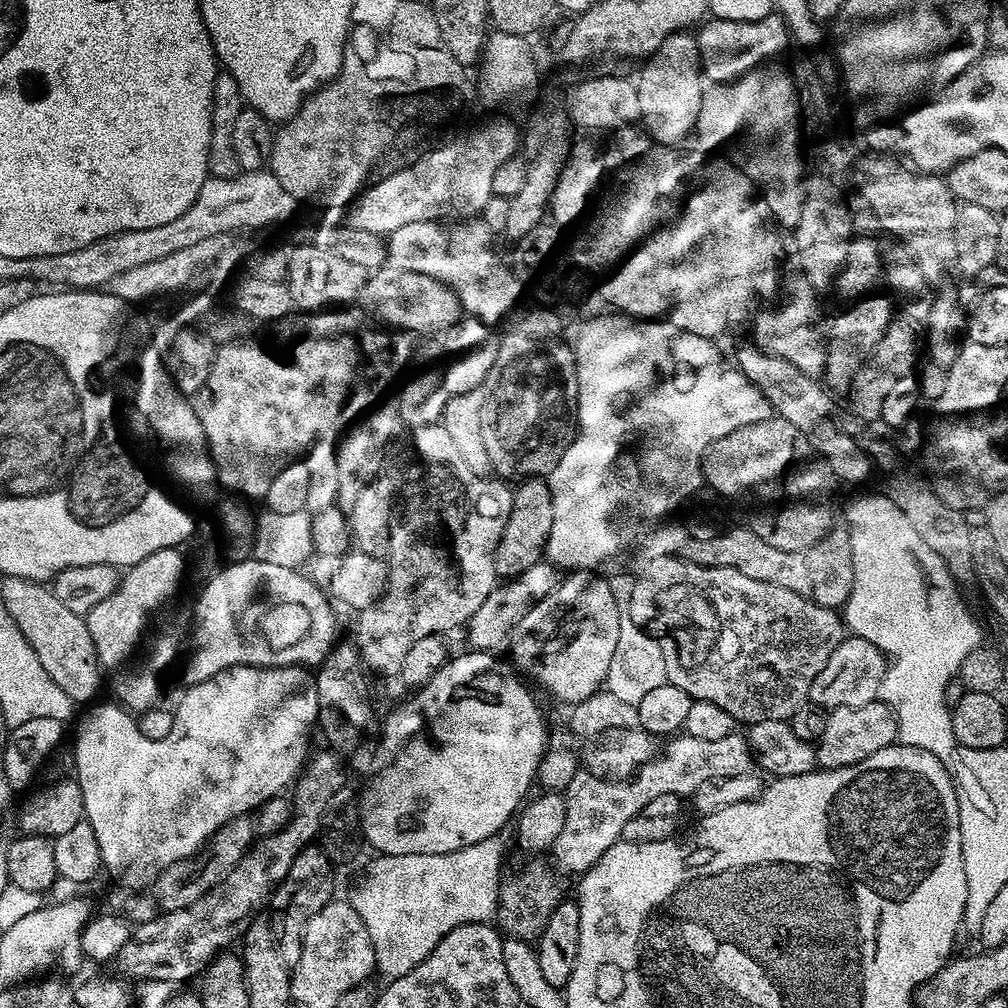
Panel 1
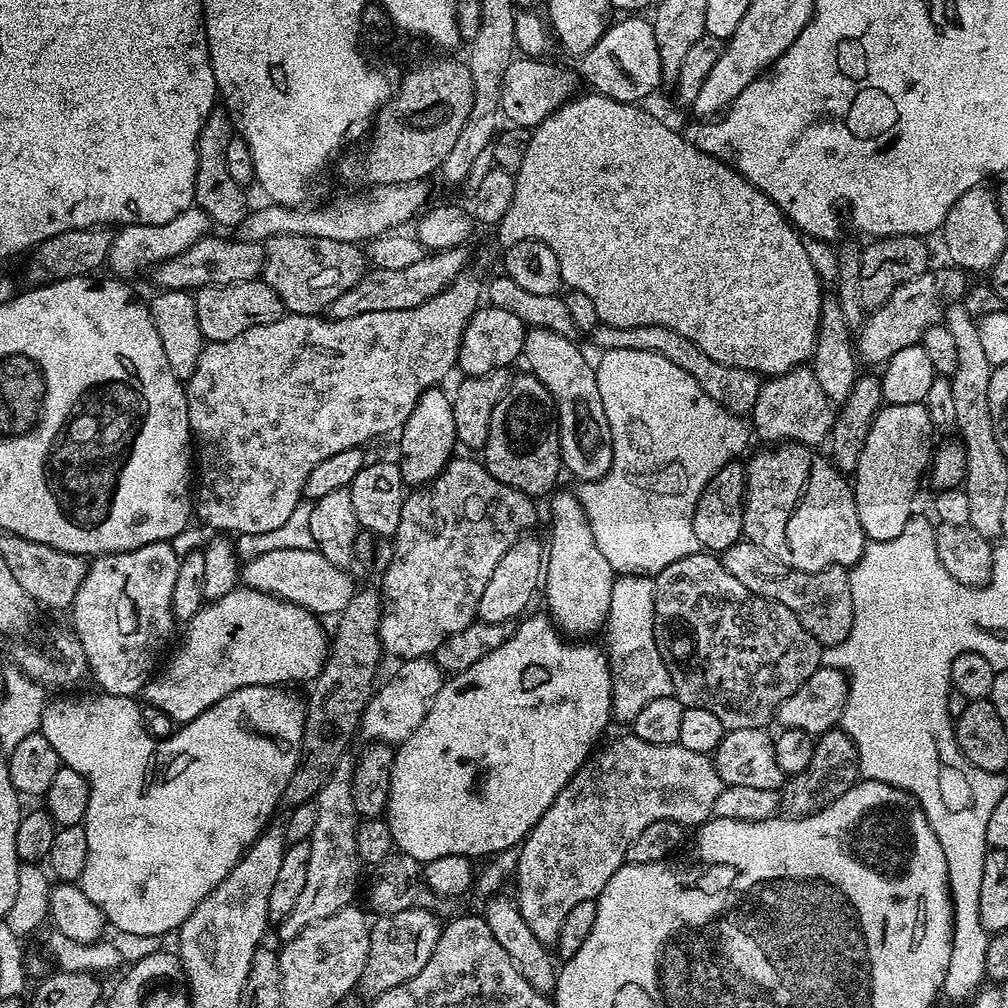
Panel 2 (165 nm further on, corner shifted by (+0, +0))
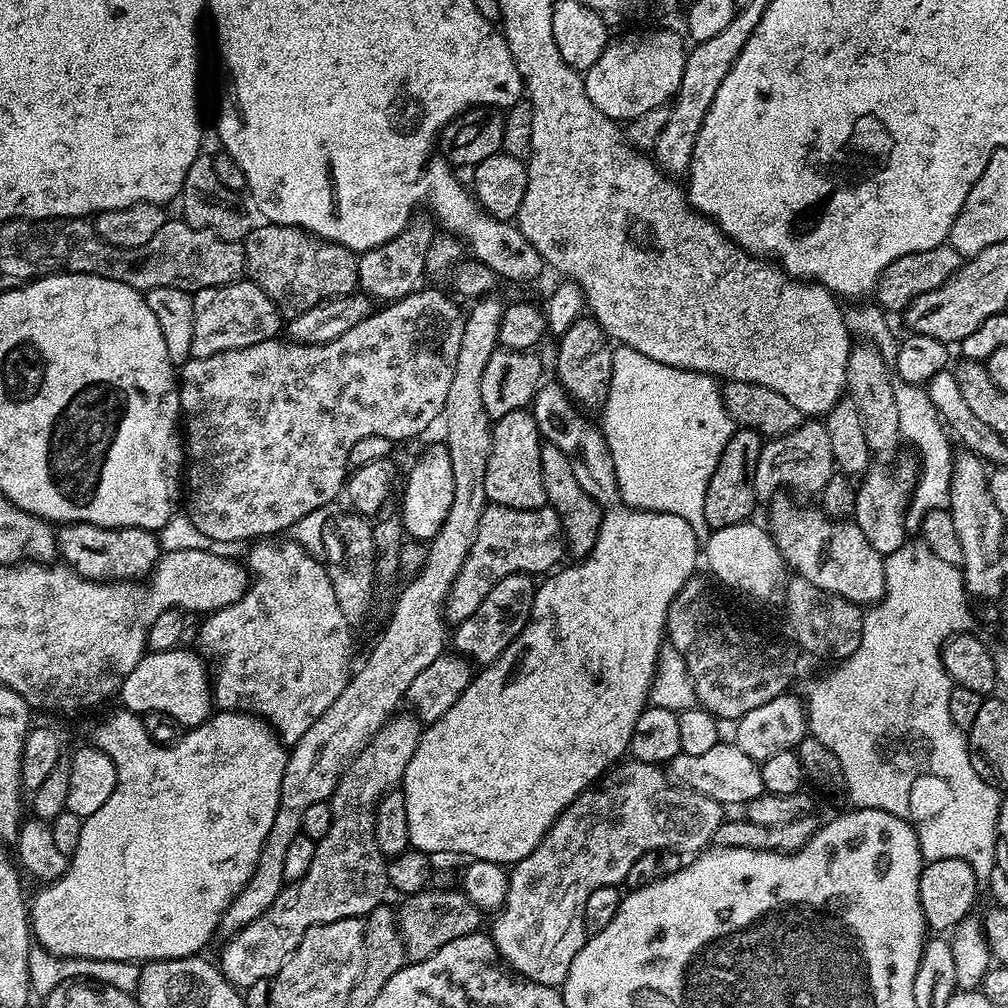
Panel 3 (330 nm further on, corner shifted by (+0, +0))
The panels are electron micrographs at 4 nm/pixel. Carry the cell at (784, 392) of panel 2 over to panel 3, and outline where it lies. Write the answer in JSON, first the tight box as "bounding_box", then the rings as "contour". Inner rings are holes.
{"bounding_box":[754,419,835,502],"contour":[[[805,419],[793,432],[787,432],[784,436],[773,436],[765,443],[758,458],[758,466],[754,470],[756,499],[760,502],[771,501],[781,490],[792,494],[818,494],[824,489],[826,482],[830,482],[835,468],[834,454],[830,450],[830,434],[826,426],[819,419]]]}

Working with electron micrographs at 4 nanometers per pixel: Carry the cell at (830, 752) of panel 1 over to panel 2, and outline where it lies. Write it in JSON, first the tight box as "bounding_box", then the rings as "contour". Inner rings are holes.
{"bounding_box":[779,726,861,818],"contour":[[[837,726],[828,732],[821,732],[815,737],[815,741],[814,758],[810,758],[810,766],[787,777],[783,788],[779,789],[783,815],[789,818],[809,816],[822,811],[838,798],[842,798],[842,794],[846,794],[846,790],[850,790],[850,786],[854,786],[861,779],[856,747],[843,728]]]}

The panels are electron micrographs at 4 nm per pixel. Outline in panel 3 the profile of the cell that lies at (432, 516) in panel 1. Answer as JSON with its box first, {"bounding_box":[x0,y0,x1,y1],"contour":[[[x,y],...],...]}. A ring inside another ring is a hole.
{"bounding_box":[444,504,565,626],"contour":[[[488,504],[478,518],[478,534],[470,546],[470,554],[466,562],[462,562],[462,570],[458,570],[458,578],[454,578],[448,599],[444,601],[447,623],[455,626],[470,618],[470,614],[482,606],[482,598],[486,598],[486,594],[490,594],[492,587],[502,582],[502,578],[519,572],[551,573],[565,556],[564,521],[561,513],[555,512],[552,506],[514,510],[510,506]]]}

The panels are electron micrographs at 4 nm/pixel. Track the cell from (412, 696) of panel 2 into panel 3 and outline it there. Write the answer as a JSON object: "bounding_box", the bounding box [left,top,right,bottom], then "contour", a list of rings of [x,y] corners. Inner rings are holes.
{"bounding_box":[218,714,421,990],"contour":[[[393,714],[382,727],[376,731],[372,741],[350,762],[350,766],[342,774],[338,786],[331,798],[332,821],[326,838],[316,841],[314,862],[310,862],[310,870],[301,880],[285,883],[284,889],[274,898],[274,902],[254,922],[247,924],[243,930],[227,941],[224,953],[218,959],[218,967],[226,979],[236,988],[247,990],[254,982],[271,981],[282,970],[282,966],[294,954],[298,942],[302,942],[302,934],[315,924],[338,922],[342,918],[361,918],[373,912],[379,904],[385,903],[389,895],[388,866],[385,856],[378,850],[378,842],[374,842],[374,822],[378,802],[393,791],[403,781],[406,766],[410,766],[410,758],[414,758],[414,750],[418,750],[421,721],[415,715],[400,716]]]}

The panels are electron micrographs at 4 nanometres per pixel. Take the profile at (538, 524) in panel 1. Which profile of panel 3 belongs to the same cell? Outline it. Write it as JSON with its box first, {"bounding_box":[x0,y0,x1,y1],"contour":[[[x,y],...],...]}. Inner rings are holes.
{"bounding_box":[450,572,537,666],"contour":[[[526,572],[502,578],[502,582],[494,585],[490,594],[482,598],[482,606],[478,606],[478,610],[474,610],[470,618],[455,625],[453,632],[456,633],[453,636],[451,633],[450,636],[451,647],[453,644],[456,647],[453,649],[473,665],[487,666],[494,663],[506,650],[506,646],[510,646],[510,642],[514,642],[514,638],[518,638],[520,631],[528,625],[528,620],[532,617],[537,587],[537,581]]]}

